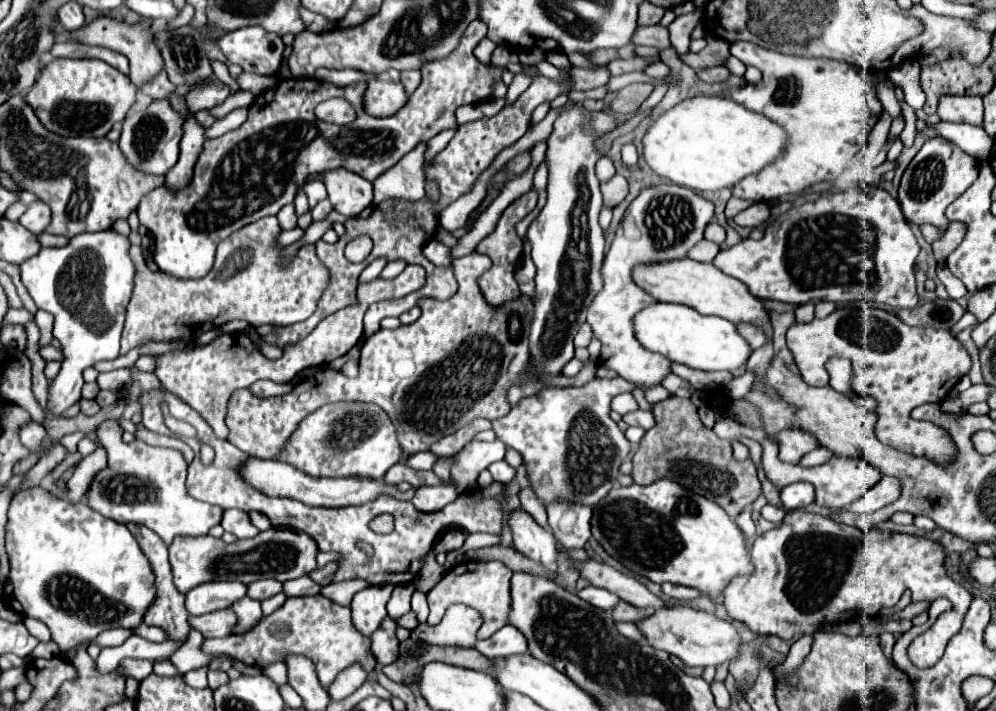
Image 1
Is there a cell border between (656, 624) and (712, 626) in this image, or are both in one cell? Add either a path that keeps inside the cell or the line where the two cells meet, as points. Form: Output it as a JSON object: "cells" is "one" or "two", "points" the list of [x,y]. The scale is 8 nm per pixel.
{"cells":"one","points":[[678,624]]}

